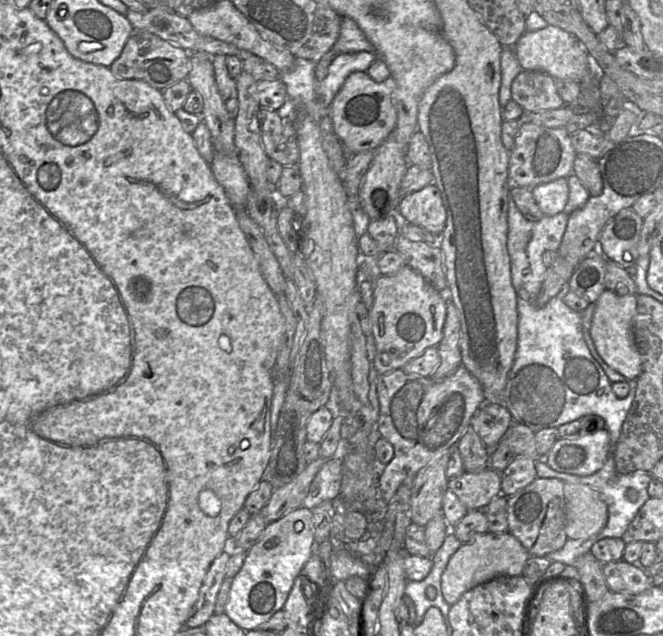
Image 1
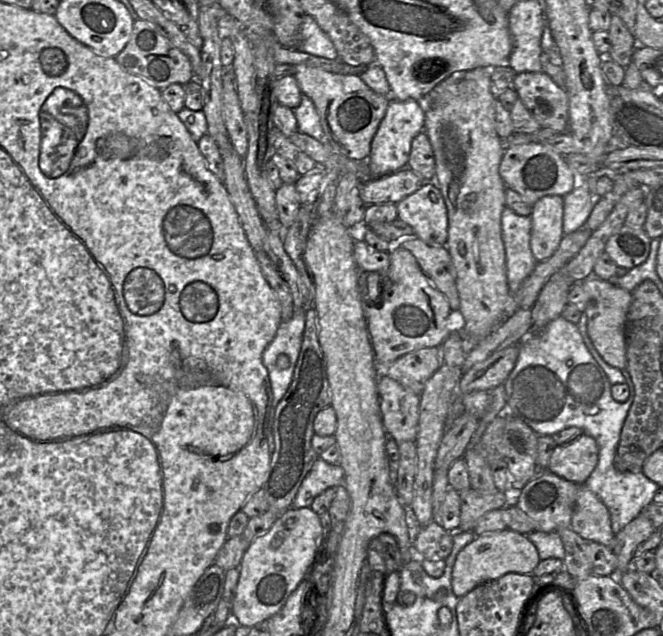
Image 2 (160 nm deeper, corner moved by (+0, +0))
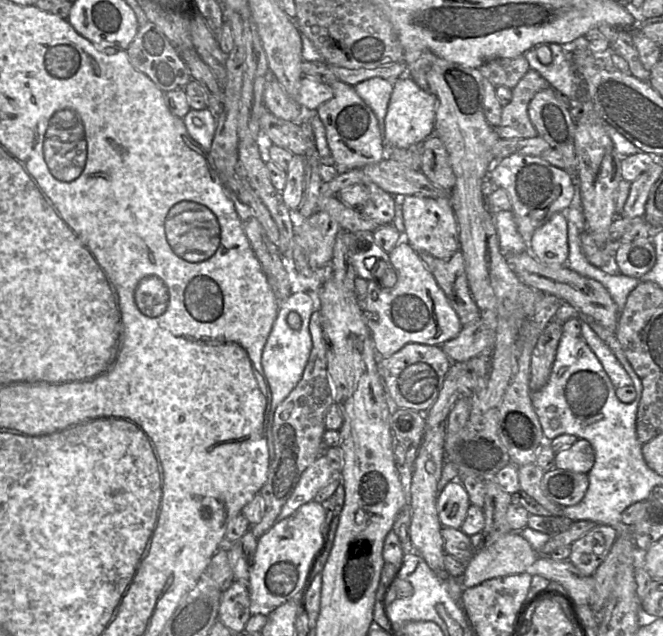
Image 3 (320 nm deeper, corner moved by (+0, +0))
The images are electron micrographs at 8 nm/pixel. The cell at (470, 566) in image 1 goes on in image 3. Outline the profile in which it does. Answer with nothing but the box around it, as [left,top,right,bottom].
[461,532,537,588]

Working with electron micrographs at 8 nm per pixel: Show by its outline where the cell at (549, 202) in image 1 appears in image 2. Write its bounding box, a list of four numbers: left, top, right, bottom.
[530,196,564,260]

